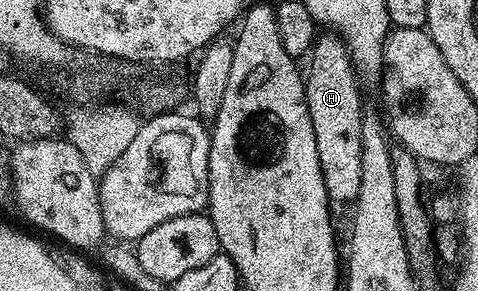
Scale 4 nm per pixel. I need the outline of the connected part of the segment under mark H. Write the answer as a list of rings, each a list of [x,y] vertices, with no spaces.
[[[322,33],[314,40],[308,55],[310,64],[304,67],[304,82],[306,84],[306,104],[312,117],[312,129],[316,132],[316,153],[320,153],[320,169],[324,173],[324,185],[328,197],[335,208],[353,204],[360,193],[360,149],[362,134],[360,133],[360,117],[364,96],[358,92],[359,78],[356,76],[350,61],[345,43],[333,33]]]

